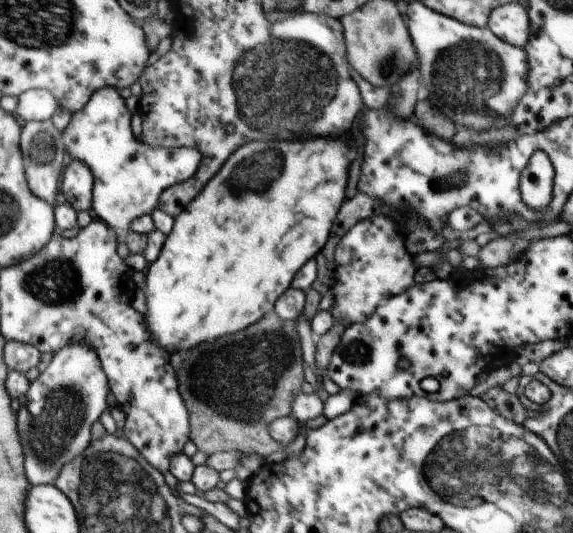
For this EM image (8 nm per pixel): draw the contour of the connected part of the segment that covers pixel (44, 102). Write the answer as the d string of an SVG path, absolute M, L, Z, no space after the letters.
M32 89L19 97L16 114L28 121L51 120L58 110L56 96L45 89Z

